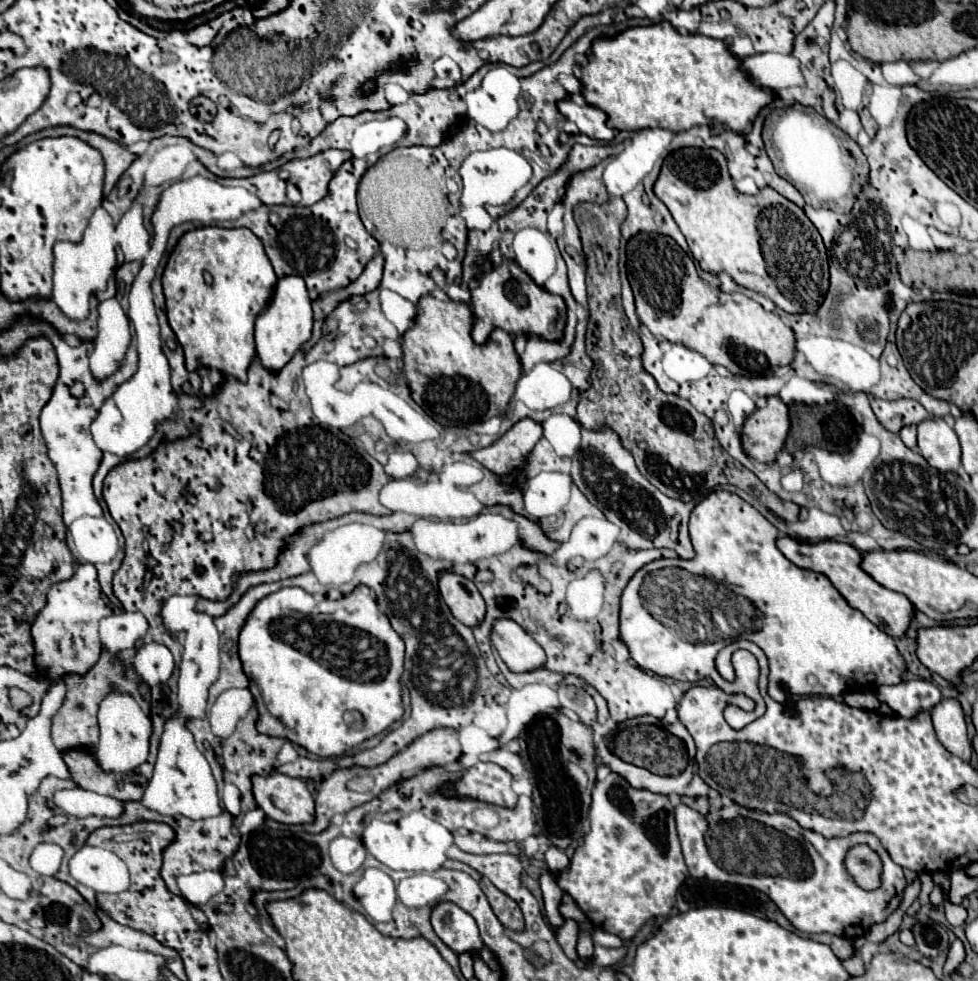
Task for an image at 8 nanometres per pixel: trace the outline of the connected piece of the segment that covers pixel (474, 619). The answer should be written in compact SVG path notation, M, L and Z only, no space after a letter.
M441 572L439 592L441 592L445 604L449 606L451 614L459 622L473 628L483 620L485 602L473 580L453 574L453 572Z

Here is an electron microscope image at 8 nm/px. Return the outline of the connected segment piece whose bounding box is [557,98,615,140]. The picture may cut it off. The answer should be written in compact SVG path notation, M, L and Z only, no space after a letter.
M569 98L557 102L557 108L559 108L559 112L567 120L571 120L573 124L577 124L579 132L587 134L589 138L595 138L595 140L613 140L615 132L605 124L607 116L599 108L579 106L573 100L569 100Z

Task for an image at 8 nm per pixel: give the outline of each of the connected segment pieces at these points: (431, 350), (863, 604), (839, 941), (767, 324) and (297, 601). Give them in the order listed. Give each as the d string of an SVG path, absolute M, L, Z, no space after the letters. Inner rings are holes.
M421 296L417 302L417 316L413 326L401 336L403 348L403 374L411 388L411 398L441 426L469 428L477 422L487 422L489 418L501 414L515 392L515 382L519 378L519 358L513 350L511 336L495 328L485 344L475 344L471 338L473 314L469 304L455 300L439 300L435 296Z
M779 536L777 548L799 568L825 574L831 580L831 584L839 590L839 594L847 600L849 606L863 612L873 624L877 624L881 630L885 630L893 638L901 638L907 632L909 622L913 618L913 604L907 600L907 596L887 590L885 586L877 584L867 572L863 572L859 568L861 552L857 552L851 544L837 542L837 540L831 540L831 542L821 540L821 542L811 544L811 542L801 542L797 538L791 538L791 536Z
M803 934L803 936L811 938L815 942L827 944L839 960L845 960L845 958L849 958L853 954L853 944L847 938L837 938L835 934Z
M639 232L627 242L627 278L633 288L635 306L639 320L653 332L669 342L683 344L699 354L703 354L711 364L725 366L731 374L739 374L745 378L763 378L771 376L779 366L789 364L795 352L795 336L777 314L767 312L759 302L741 294L741 292L721 292L715 294L705 280L699 278L695 262L691 256L669 236L665 234L649 234Z
M357 586L357 590L339 600L315 600L315 596L303 588L281 588L265 596L257 602L241 628L239 658L251 682L251 690L257 696L257 730L261 734L287 738L319 758L343 754L347 748L381 734L405 714L401 698L405 642L393 626L389 626L389 618L379 612L367 586ZM345 712L359 712L363 718L361 726L351 728L345 724Z

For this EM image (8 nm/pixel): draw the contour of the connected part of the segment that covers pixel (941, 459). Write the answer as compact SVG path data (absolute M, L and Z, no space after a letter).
M927 418L917 424L917 448L929 466L941 472L961 468L961 444L955 430L943 418Z

